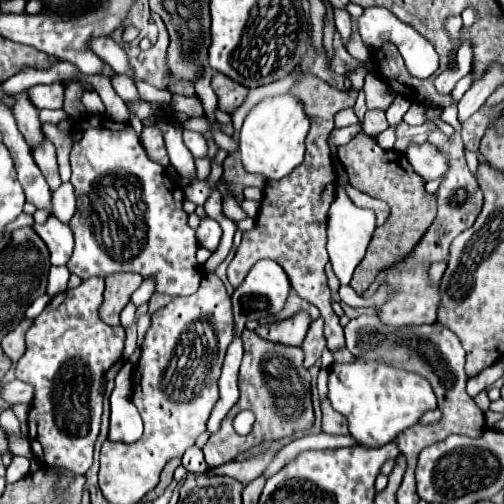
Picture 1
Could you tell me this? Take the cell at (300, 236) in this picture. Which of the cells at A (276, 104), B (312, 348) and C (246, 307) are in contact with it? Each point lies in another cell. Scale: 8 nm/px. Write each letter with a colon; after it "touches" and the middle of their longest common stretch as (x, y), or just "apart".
A: touches (304, 140)
B: touches (323, 331)
C: touches (275, 262)

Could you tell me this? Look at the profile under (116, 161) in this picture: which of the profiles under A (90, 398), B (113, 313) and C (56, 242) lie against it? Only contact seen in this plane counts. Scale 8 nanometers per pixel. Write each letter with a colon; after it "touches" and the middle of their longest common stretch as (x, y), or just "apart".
A: touches (94, 276)
B: touches (125, 271)
C: touches (74, 242)

